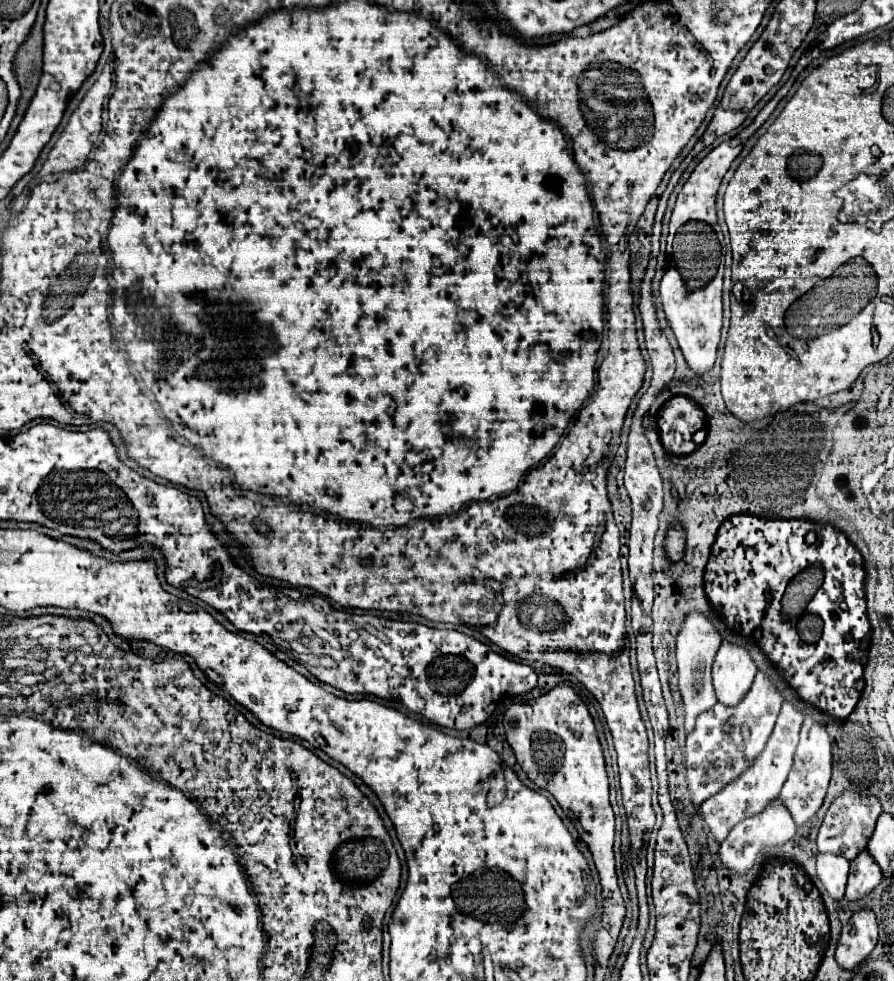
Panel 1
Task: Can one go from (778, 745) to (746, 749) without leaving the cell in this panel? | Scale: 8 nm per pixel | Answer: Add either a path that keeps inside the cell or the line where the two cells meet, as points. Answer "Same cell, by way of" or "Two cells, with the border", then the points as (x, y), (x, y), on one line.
Two cells, with the border (715, 794), (727, 786), (729, 782), (732, 782), (732, 779), (743, 774), (750, 766), (750, 763), (764, 750), (784, 701)

